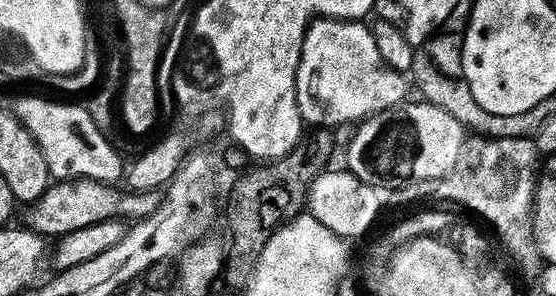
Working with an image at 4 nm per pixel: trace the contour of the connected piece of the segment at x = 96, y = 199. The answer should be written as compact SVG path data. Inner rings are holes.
M92 180L61 181L51 185L41 200L27 207L27 229L45 238L63 238L86 226L100 224L104 220L115 220L129 215L130 208L124 196L116 196L119 187L99 184Z

